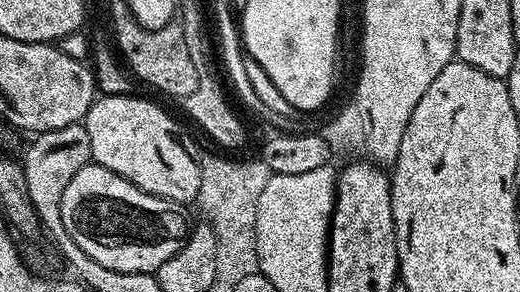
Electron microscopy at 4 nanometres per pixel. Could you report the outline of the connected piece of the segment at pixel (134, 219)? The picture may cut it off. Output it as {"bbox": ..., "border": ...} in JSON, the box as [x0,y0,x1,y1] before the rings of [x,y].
{"bbox":[61,162,187,273],"border":[[[92,162],[85,164],[83,170],[71,178],[67,190],[63,190],[61,203],[65,236],[73,239],[72,247],[99,262],[99,266],[108,272],[156,273],[157,268],[176,254],[187,239],[187,224],[185,228],[185,216],[181,211],[172,200],[164,200],[139,190],[139,186],[127,182],[127,178]]]}

